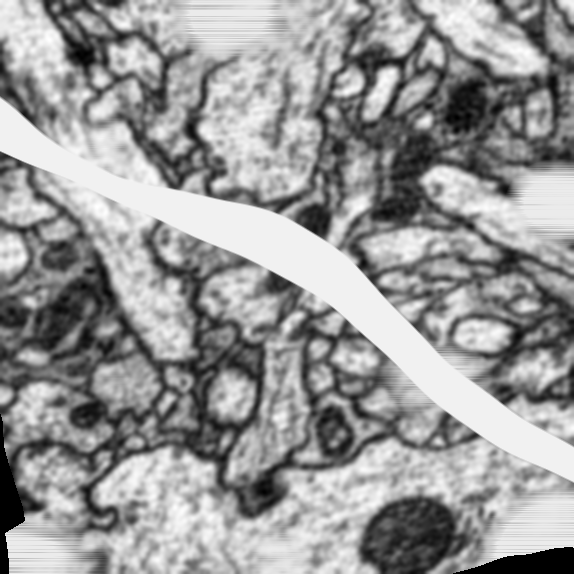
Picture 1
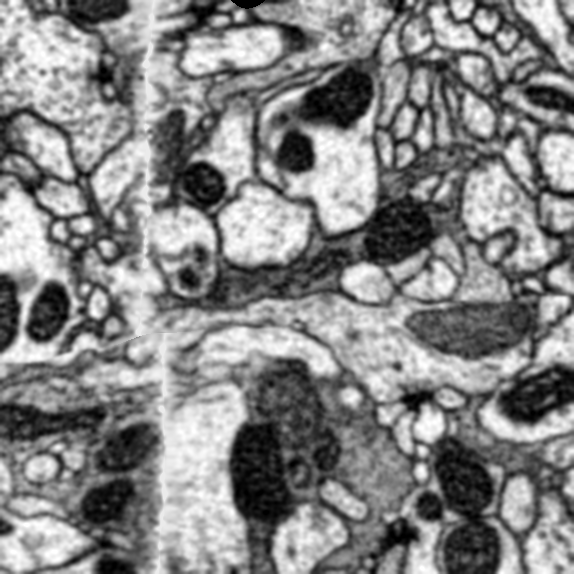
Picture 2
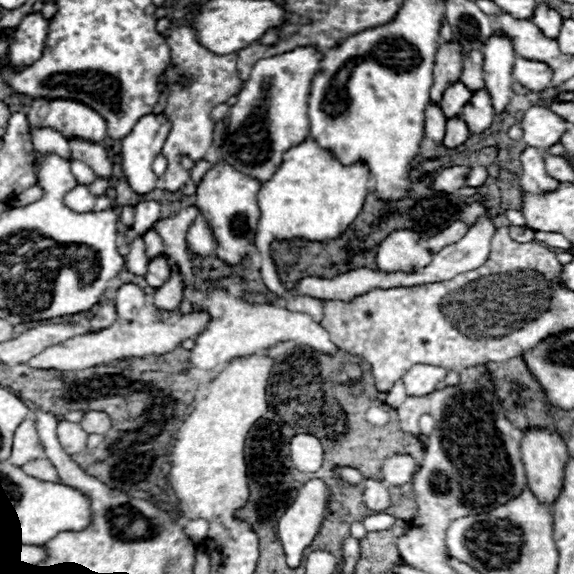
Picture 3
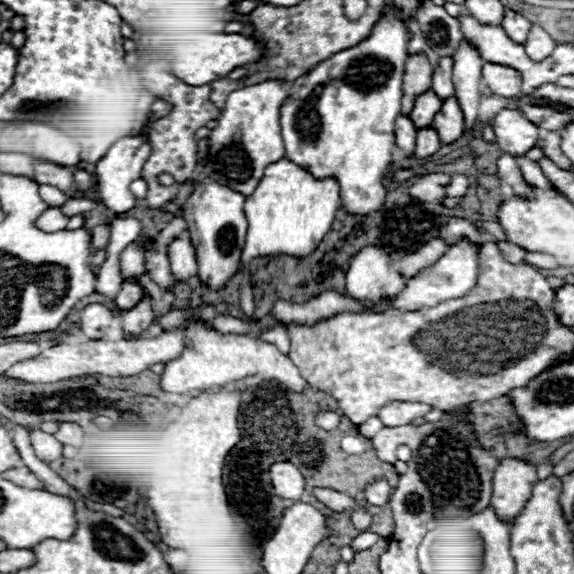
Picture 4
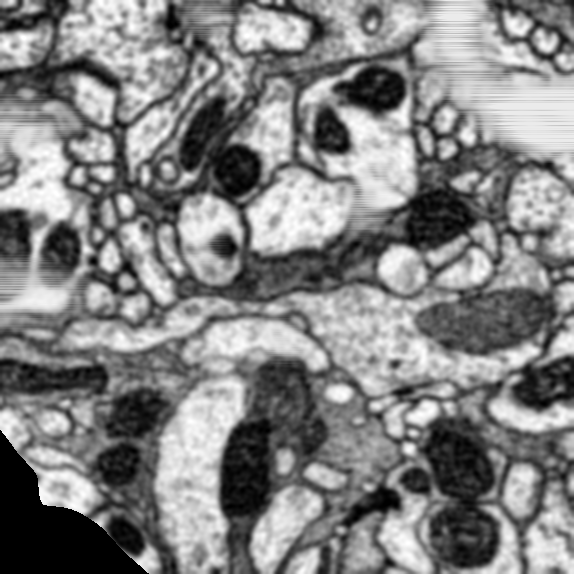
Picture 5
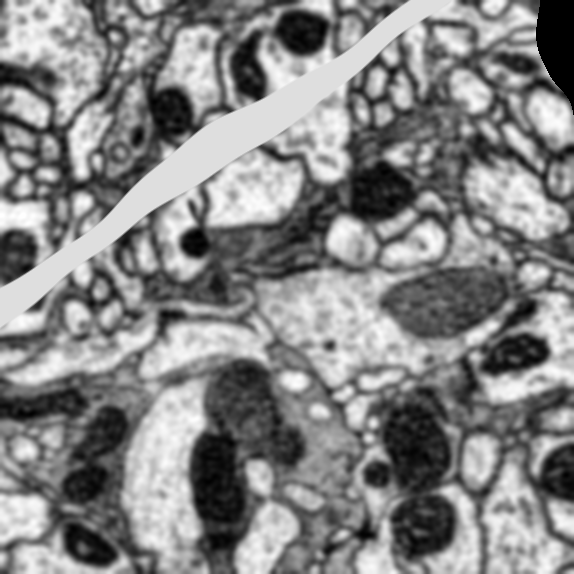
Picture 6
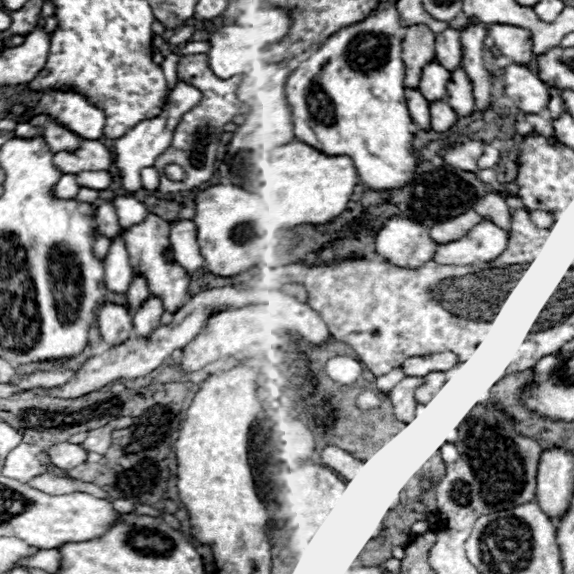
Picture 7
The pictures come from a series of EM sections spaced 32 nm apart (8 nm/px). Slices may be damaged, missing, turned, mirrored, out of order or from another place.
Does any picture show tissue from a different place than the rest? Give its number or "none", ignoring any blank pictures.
1

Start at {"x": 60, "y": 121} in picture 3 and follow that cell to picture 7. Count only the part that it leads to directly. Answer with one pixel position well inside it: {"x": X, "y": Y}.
{"x": 70, "y": 107}

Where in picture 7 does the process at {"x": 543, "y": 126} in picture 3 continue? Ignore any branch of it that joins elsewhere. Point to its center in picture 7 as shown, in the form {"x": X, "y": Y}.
{"x": 530, "y": 92}

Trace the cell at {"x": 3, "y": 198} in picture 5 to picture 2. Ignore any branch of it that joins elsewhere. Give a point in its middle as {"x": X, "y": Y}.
{"x": 16, "y": 308}

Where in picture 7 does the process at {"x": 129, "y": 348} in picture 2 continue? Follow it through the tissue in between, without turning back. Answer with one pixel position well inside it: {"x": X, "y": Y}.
{"x": 149, "y": 318}

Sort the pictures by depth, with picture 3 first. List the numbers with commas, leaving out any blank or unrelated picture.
3, 4, 6, 7, 5, 2

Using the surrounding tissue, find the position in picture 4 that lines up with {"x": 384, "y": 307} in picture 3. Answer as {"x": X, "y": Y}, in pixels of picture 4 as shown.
{"x": 352, "y": 339}

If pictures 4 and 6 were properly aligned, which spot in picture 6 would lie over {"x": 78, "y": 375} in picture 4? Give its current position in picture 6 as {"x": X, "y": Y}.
{"x": 64, "y": 378}

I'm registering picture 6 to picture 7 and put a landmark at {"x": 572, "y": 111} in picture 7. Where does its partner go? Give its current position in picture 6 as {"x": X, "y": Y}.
{"x": 516, "y": 112}

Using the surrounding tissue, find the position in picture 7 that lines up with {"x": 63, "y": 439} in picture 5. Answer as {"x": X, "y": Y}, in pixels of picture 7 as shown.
{"x": 76, "y": 468}

